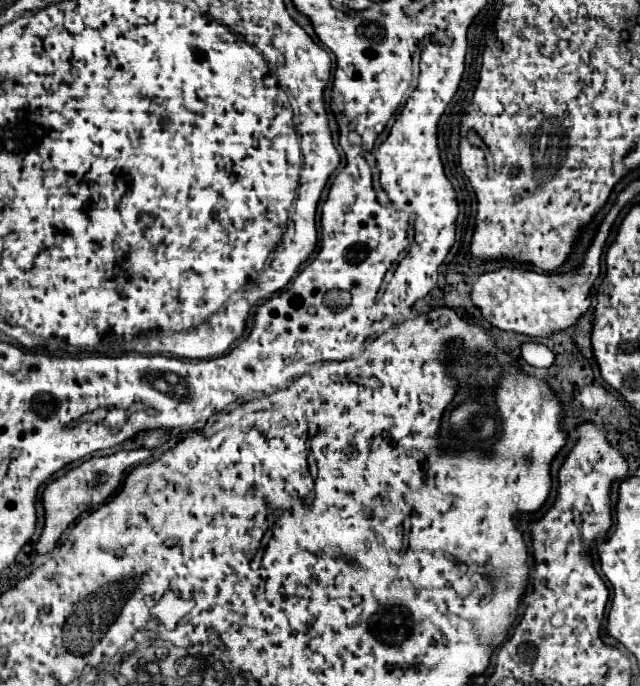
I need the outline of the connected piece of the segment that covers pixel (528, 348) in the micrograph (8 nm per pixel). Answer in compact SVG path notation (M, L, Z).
M529 342L529 344L523 344L521 346L521 356L527 364L535 366L535 368L549 368L555 360L553 352L543 346L543 344L537 344L537 342Z

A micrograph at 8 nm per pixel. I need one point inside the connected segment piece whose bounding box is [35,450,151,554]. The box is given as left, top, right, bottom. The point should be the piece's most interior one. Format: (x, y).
(83, 488)

